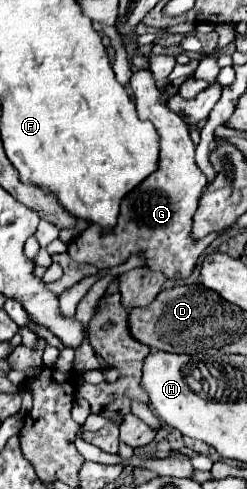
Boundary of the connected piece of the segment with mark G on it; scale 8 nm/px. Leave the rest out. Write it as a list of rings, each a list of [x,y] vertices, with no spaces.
[[[135,71],[131,77],[131,89],[137,97],[139,117],[153,121],[161,135],[159,169],[123,199],[119,223],[115,229],[101,231],[99,225],[87,227],[81,237],[67,245],[67,253],[73,261],[91,263],[99,269],[117,267],[131,255],[143,255],[145,267],[161,271],[167,279],[187,279],[193,273],[197,259],[218,237],[218,233],[211,233],[201,239],[191,237],[193,215],[199,207],[201,191],[205,189],[207,179],[195,165],[195,147],[189,137],[189,127],[177,113],[167,109],[165,101],[161,101],[163,91],[155,87],[151,71]]]

